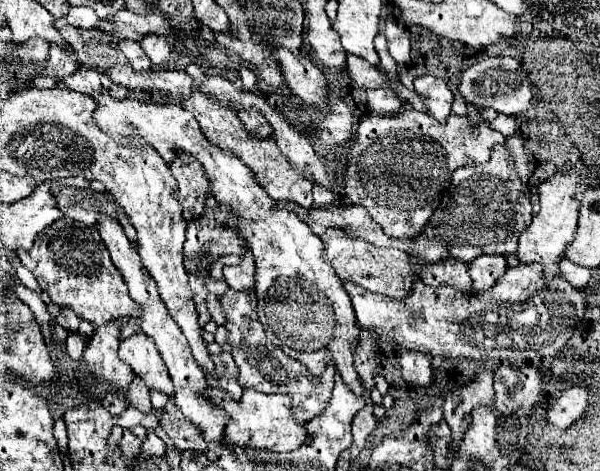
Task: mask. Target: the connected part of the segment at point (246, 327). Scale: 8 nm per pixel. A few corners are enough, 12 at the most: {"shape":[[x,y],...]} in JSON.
{"shape":[[254,291],[220,297],[240,387],[292,397],[306,423],[330,401],[314,377],[268,339]]}

